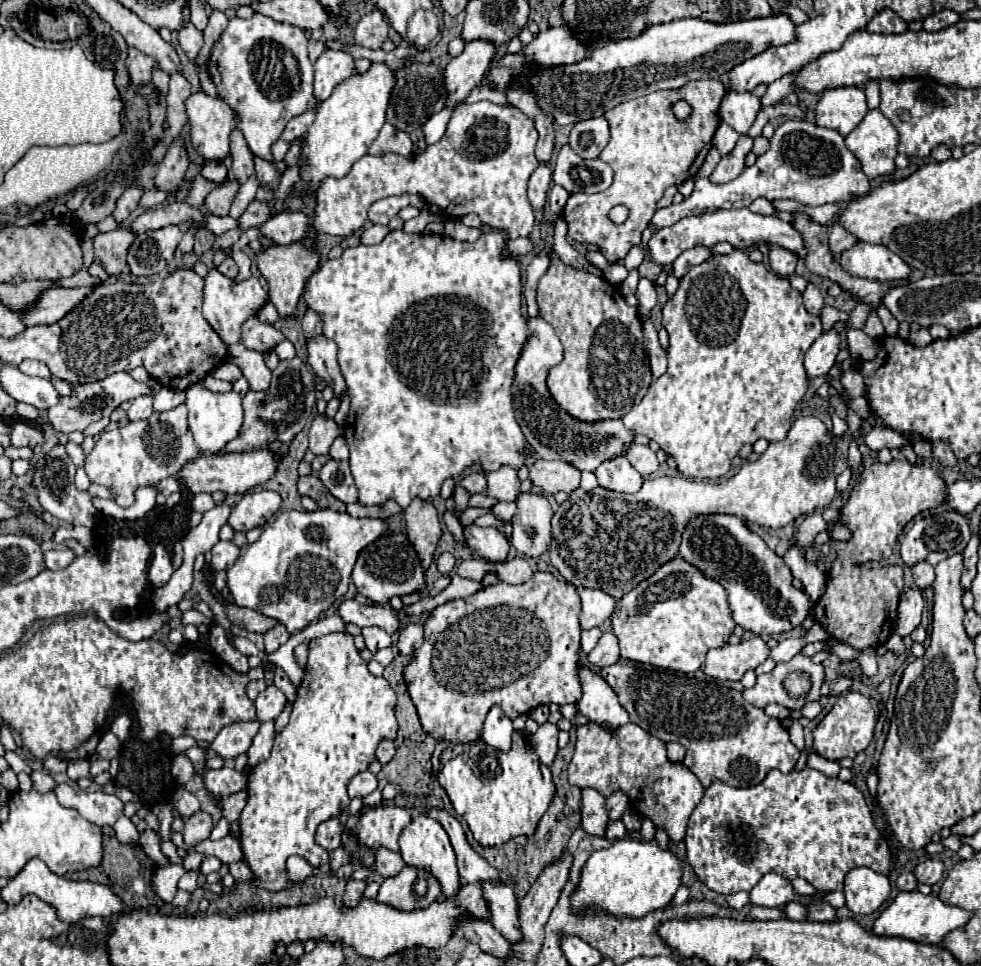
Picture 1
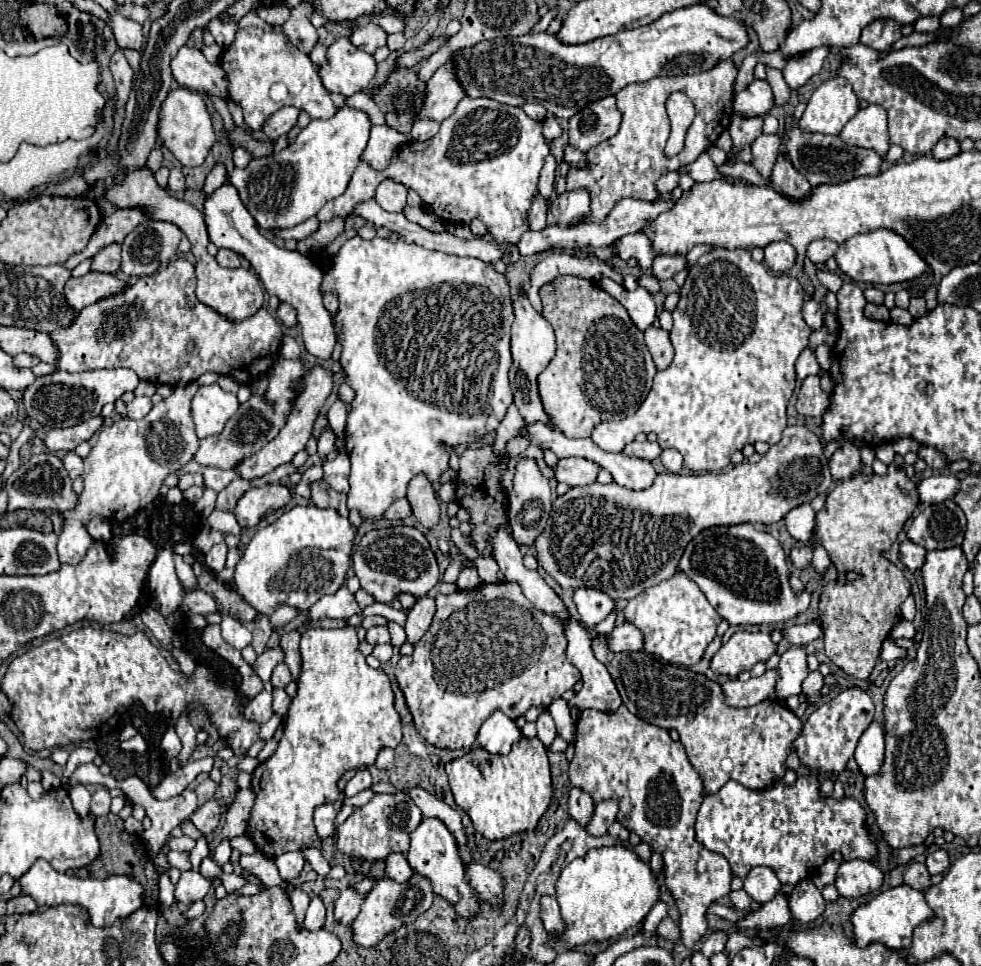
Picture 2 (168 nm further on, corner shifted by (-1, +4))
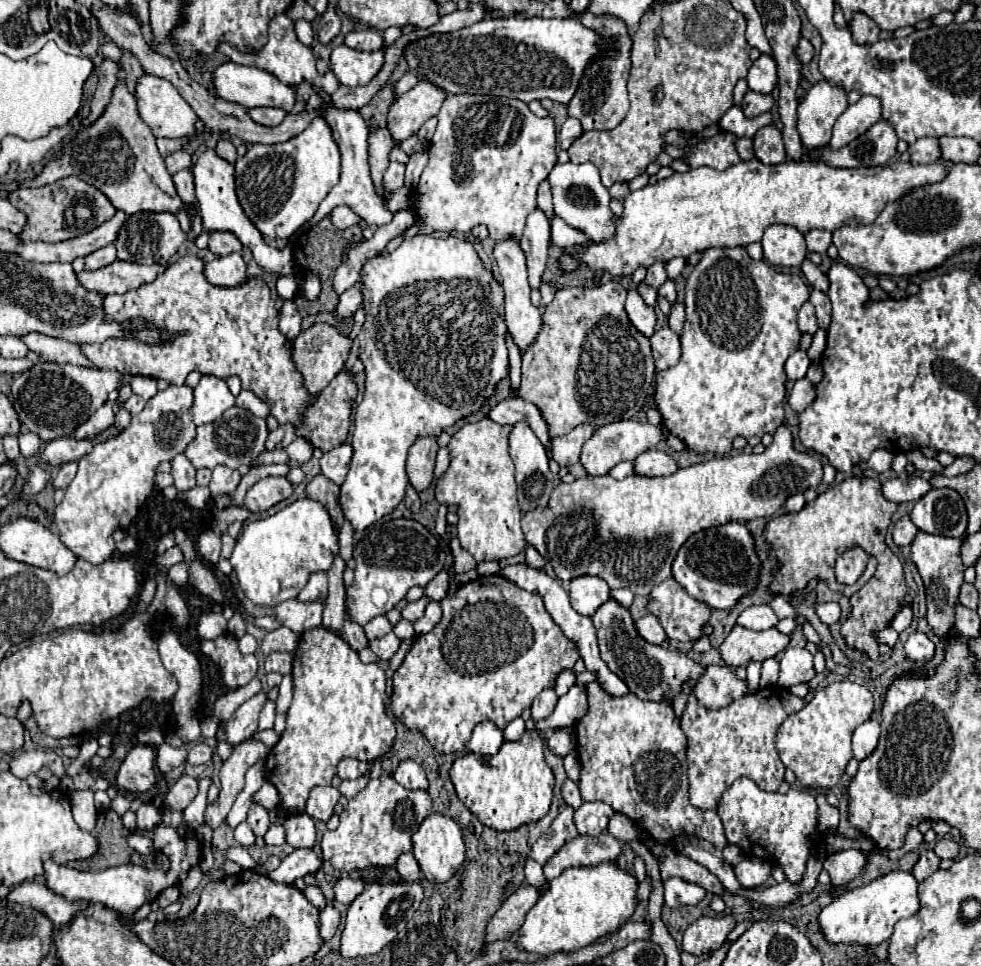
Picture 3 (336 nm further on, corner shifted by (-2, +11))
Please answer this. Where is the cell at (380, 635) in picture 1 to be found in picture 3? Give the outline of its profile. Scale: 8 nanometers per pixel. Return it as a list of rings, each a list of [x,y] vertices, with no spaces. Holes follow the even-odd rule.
[[[380,615],[380,617],[374,617],[372,621],[368,621],[364,625],[364,631],[366,631],[368,639],[378,639],[378,637],[384,637],[386,633],[390,633],[392,625],[388,623],[388,619],[384,615]]]

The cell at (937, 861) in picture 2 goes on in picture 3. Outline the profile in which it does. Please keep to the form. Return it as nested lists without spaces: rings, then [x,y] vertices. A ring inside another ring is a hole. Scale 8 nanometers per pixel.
[[[944,837],[944,839],[938,839],[938,841],[936,841],[934,853],[936,853],[940,859],[956,859],[958,853],[960,853],[960,847],[958,847],[958,843],[952,841],[950,837]]]

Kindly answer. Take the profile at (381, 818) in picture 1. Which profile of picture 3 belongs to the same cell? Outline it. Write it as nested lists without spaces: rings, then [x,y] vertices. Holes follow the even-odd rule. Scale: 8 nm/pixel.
[[[392,775],[372,777],[368,785],[348,799],[334,831],[326,831],[320,839],[324,859],[344,873],[366,867],[390,867],[402,853],[412,851],[412,835],[420,823],[432,813],[432,797],[424,789],[404,789]]]

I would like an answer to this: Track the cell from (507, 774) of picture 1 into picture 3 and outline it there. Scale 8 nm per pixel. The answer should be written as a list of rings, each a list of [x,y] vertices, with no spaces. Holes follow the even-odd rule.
[[[526,731],[520,741],[504,743],[494,757],[468,753],[458,757],[450,769],[450,779],[460,801],[496,831],[510,831],[532,821],[540,821],[552,803],[554,775],[544,761],[544,743],[538,731]]]

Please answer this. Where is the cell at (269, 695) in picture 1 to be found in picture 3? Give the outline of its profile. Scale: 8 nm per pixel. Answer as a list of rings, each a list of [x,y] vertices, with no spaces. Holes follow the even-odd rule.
[[[258,693],[252,699],[244,701],[234,711],[234,715],[228,719],[228,723],[226,723],[226,741],[228,741],[230,747],[240,745],[242,741],[250,739],[256,733],[258,715],[260,715],[260,709],[262,709],[264,701],[266,701],[266,693]]]

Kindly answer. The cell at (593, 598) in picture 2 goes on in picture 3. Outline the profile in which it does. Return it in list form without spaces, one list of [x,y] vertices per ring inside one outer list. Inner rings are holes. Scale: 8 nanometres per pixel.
[[[580,575],[570,581],[570,603],[580,615],[592,615],[608,595],[610,587],[600,577]]]

